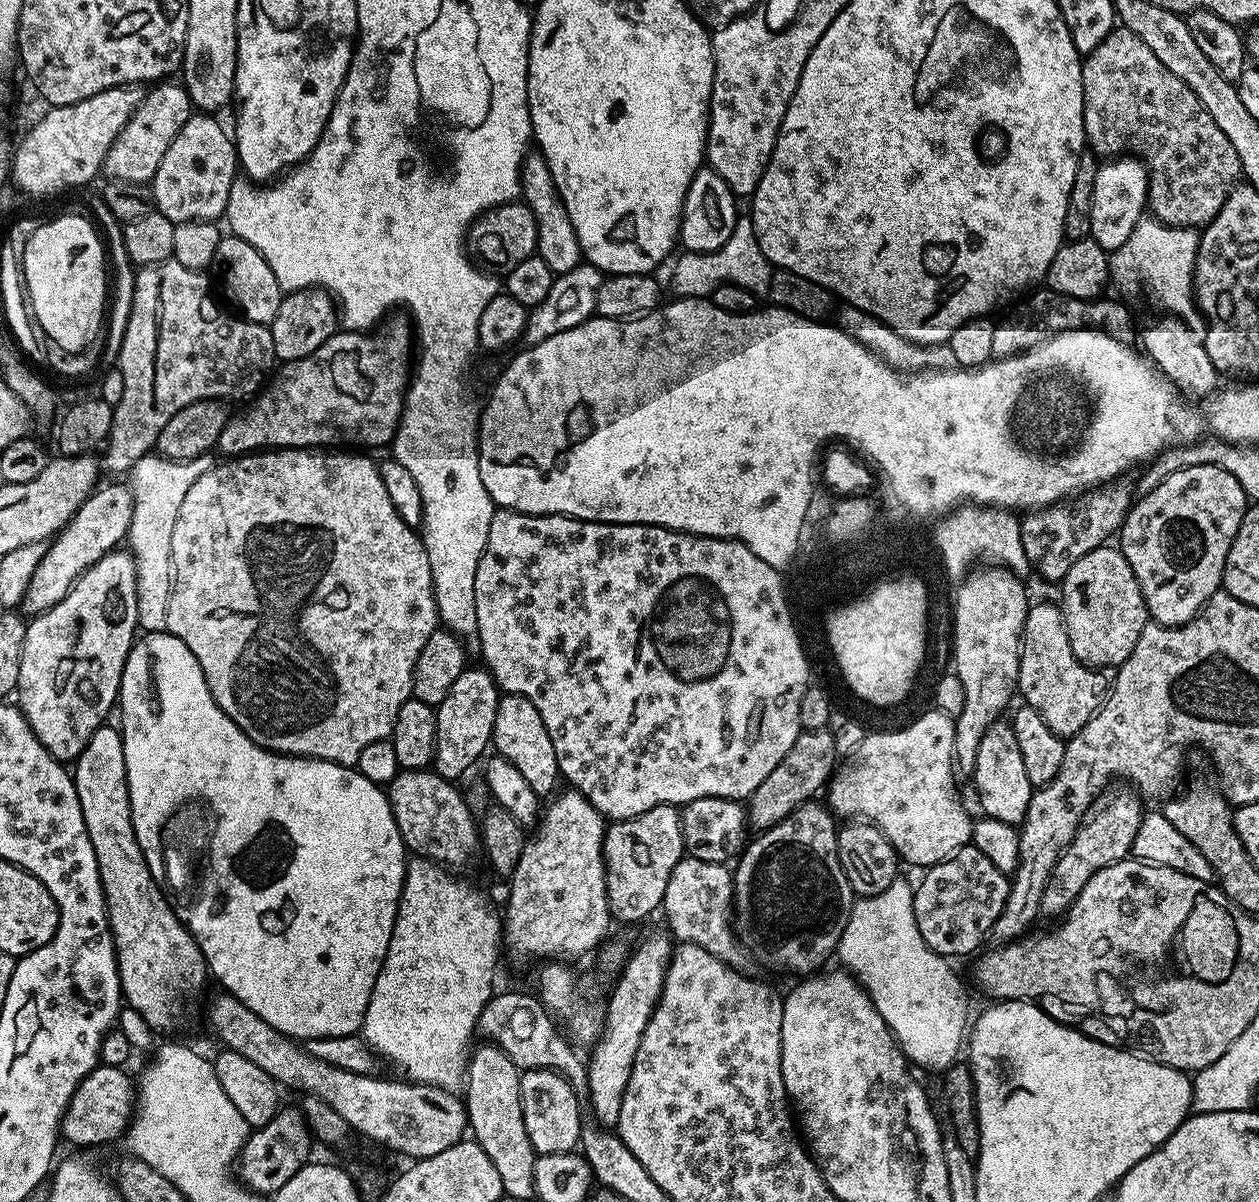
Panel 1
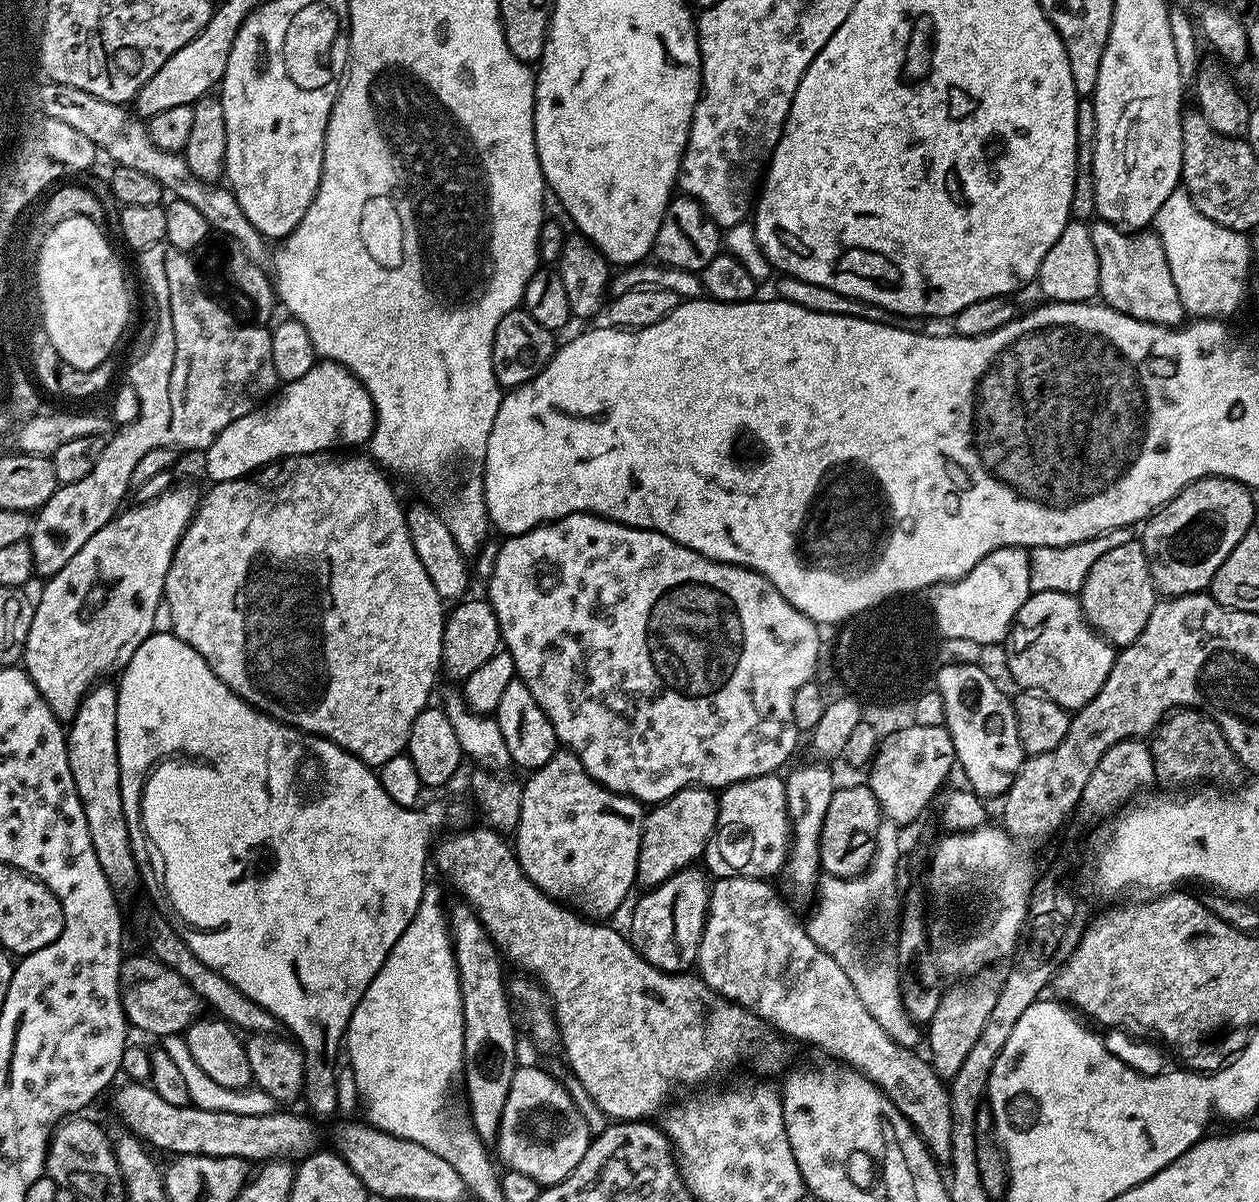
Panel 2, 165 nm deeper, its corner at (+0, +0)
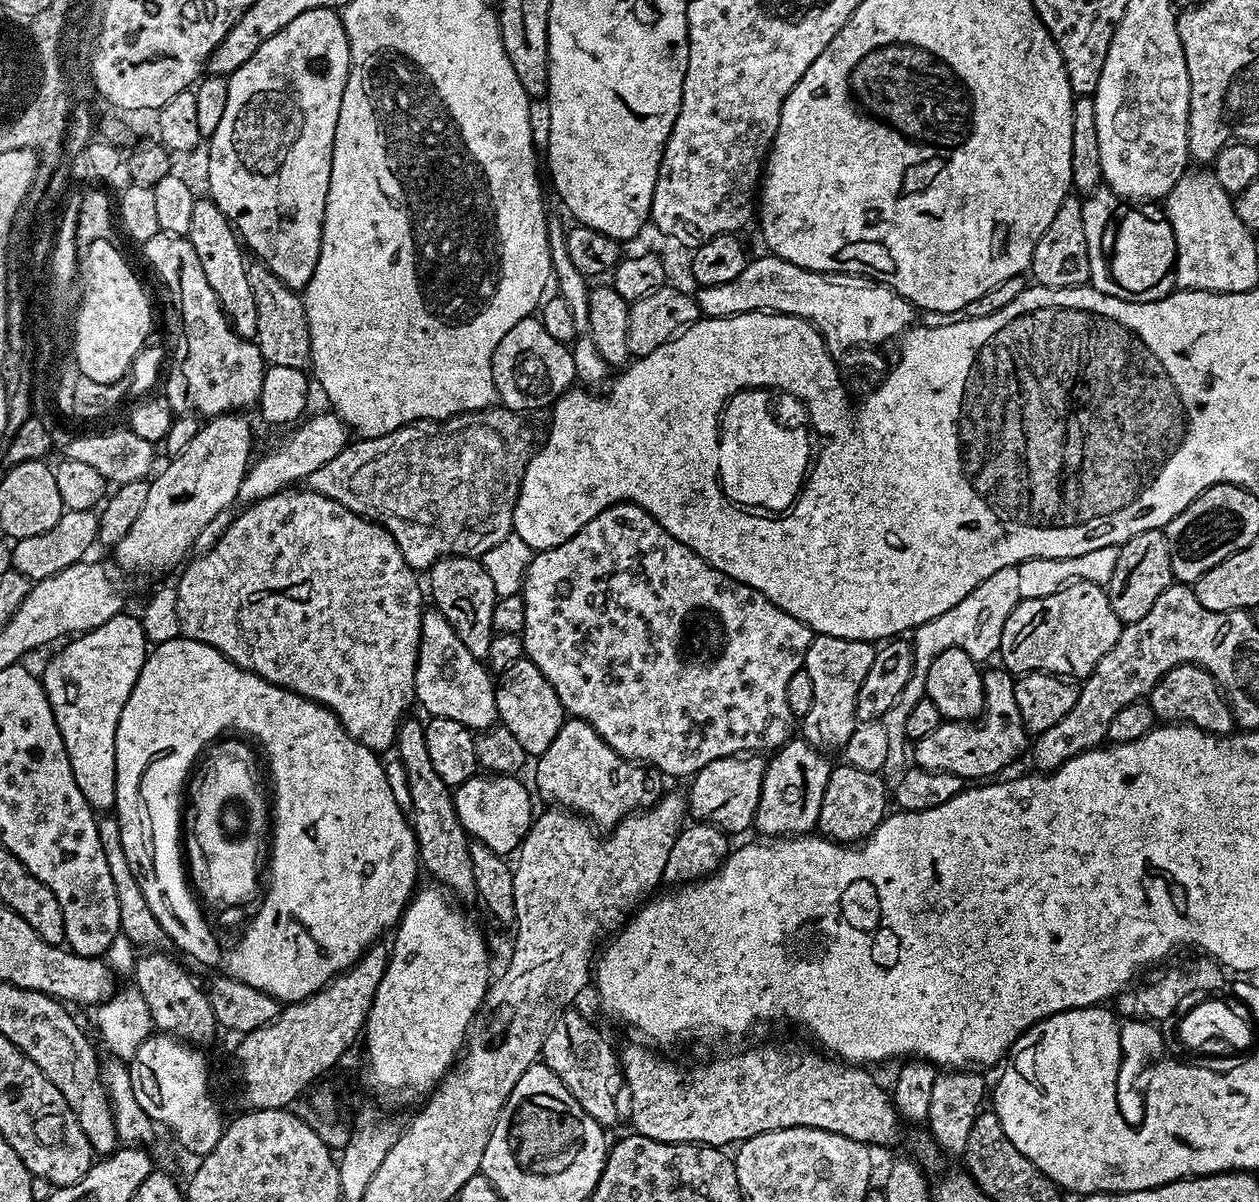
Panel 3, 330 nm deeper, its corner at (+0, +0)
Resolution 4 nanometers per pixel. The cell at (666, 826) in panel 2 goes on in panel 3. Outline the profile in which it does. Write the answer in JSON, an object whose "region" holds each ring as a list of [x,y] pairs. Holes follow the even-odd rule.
{"region":[[[760,754],[727,756],[702,766],[702,770],[690,780],[692,794],[689,794],[688,800],[691,811],[701,812],[704,815],[701,817],[711,818],[733,833],[740,832],[743,828],[751,829],[762,794],[765,767],[765,757]]]}

